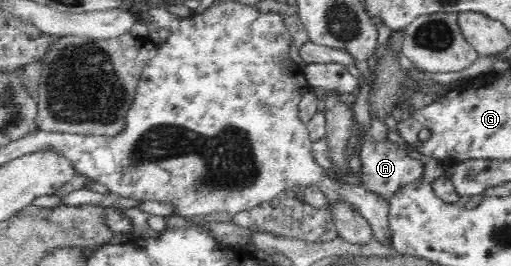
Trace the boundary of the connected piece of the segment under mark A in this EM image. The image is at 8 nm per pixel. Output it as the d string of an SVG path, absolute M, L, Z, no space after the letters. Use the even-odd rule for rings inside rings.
M367 140L360 146L359 157L362 163L360 185L379 194L381 198L388 200L402 185L423 178L425 163L421 159L411 157L400 143Z

